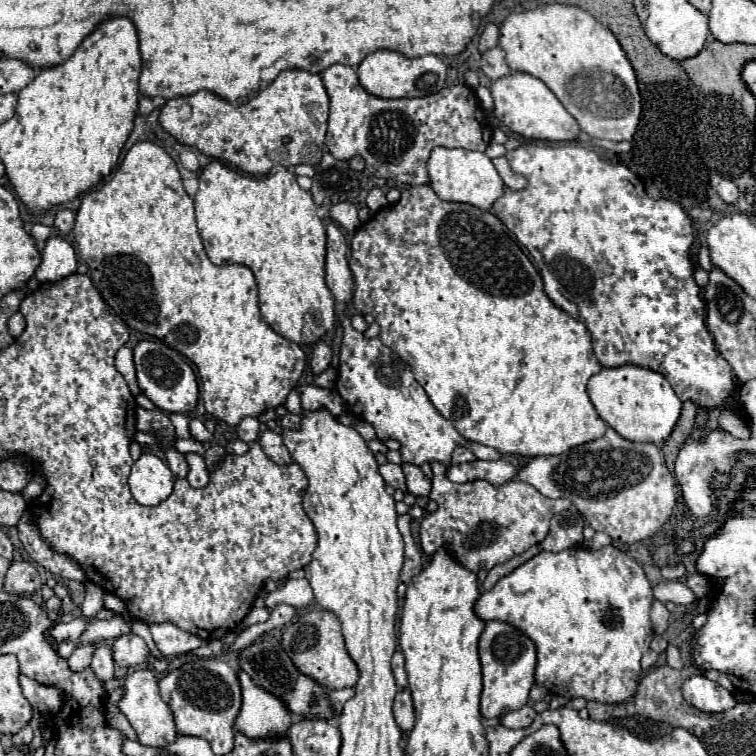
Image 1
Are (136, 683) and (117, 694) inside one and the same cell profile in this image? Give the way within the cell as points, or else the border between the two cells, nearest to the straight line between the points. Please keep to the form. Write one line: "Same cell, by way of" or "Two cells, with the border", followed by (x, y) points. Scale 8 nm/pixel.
Two cells, with the border (122, 685), (124, 697), (120, 699), (118, 707), (128, 718), (134, 731), (138, 733), (138, 741)

